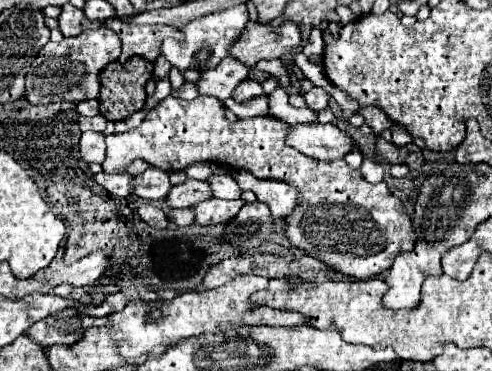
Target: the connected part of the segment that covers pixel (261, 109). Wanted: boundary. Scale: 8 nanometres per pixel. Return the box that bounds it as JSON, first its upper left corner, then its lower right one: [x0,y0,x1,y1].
[223,96,269,118]

